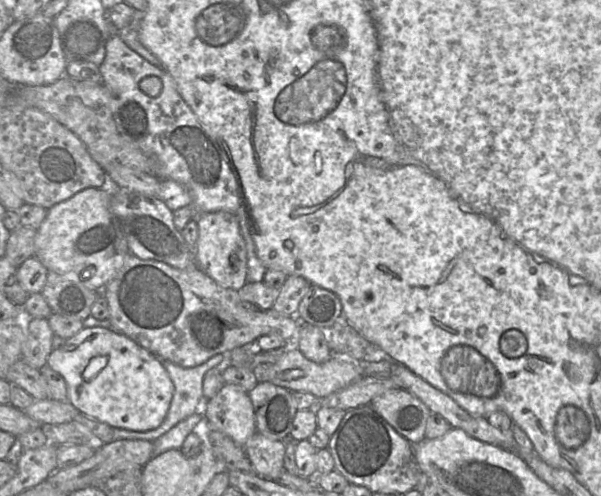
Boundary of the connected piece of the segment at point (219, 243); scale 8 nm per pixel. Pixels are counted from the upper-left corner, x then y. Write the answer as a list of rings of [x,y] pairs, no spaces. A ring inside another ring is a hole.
[[[215,211],[198,214],[198,240],[194,248],[195,265],[224,288],[241,289],[247,282],[247,249],[237,214]]]

